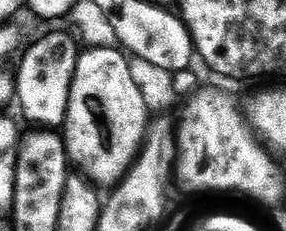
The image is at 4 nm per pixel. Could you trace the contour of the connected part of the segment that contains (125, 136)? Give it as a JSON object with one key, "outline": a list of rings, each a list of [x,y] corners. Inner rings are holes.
{"outline":[[[86,48],[78,55],[64,123],[66,157],[73,165],[75,162],[79,166],[75,167],[99,187],[113,188],[126,177],[148,133],[148,111],[140,90],[132,80],[130,61],[131,59],[121,49]]]}

